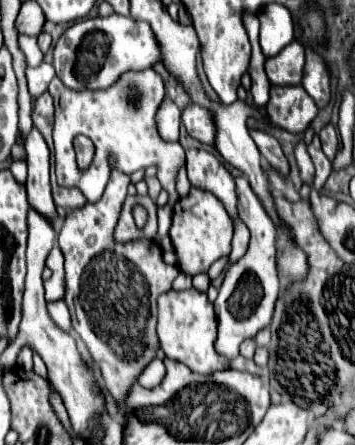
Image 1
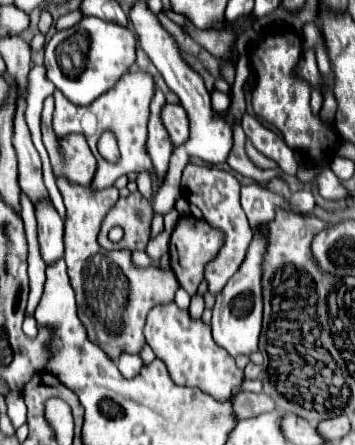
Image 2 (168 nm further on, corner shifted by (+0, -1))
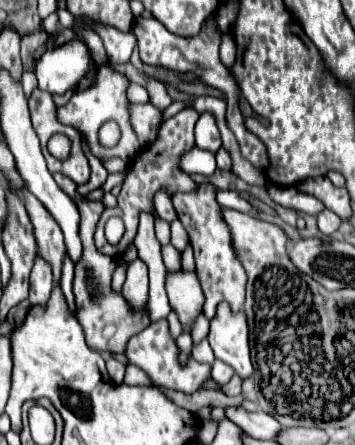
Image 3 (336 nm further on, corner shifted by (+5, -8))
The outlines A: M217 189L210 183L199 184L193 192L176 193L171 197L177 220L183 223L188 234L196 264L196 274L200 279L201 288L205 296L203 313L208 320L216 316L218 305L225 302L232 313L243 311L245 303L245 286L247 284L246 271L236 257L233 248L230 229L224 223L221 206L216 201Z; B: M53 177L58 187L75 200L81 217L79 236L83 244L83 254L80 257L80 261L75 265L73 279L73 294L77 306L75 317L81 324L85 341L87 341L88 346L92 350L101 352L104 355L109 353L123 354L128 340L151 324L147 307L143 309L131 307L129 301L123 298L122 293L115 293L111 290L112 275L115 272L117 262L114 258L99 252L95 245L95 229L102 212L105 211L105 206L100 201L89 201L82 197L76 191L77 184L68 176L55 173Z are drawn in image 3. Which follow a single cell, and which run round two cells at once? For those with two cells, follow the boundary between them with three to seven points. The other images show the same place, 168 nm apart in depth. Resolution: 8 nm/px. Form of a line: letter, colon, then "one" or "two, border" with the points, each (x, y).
A: one
B: one

